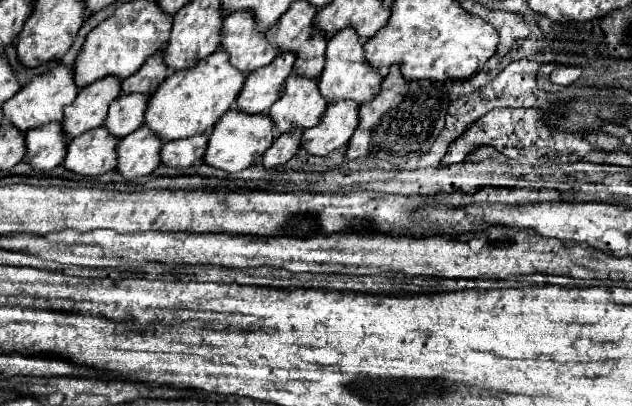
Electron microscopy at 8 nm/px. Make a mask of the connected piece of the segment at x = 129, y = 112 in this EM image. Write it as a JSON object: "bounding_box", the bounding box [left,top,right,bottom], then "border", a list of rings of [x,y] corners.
{"bounding_box":[106,93,148,137],"border":[[[138,93],[118,97],[114,103],[110,103],[110,111],[106,117],[106,127],[118,137],[126,137],[130,131],[136,131],[144,121],[144,111],[146,111],[146,101],[148,97],[142,97]]]}

